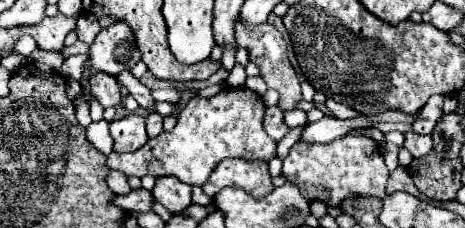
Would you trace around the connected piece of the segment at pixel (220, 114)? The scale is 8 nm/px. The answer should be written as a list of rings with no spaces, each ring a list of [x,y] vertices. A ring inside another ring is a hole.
[[[225,87],[211,99],[191,99],[177,117],[177,125],[171,133],[161,133],[149,139],[141,149],[133,153],[109,153],[109,169],[117,169],[125,175],[151,175],[151,177],[177,177],[187,185],[203,185],[215,165],[223,159],[247,159],[247,161],[271,161],[275,157],[277,141],[273,141],[263,129],[263,99],[247,87]]]

